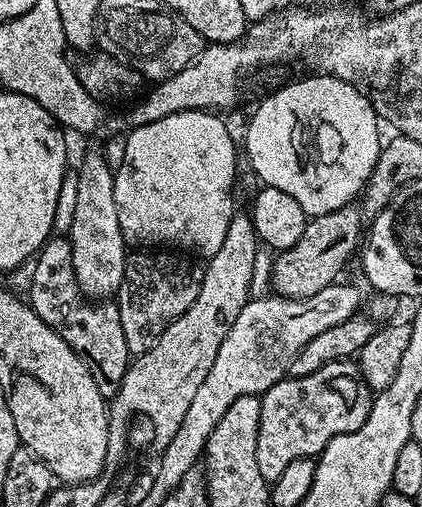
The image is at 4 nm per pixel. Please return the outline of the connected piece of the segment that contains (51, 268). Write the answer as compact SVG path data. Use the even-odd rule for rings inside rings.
M67 236L49 237L36 254L32 267L32 282L26 294L32 309L42 319L42 323L66 339L78 359L86 363L86 371L90 371L98 391L105 399L110 399L118 391L130 364L130 354L119 322L118 305L108 299L89 299L84 296L74 275L72 242Z

